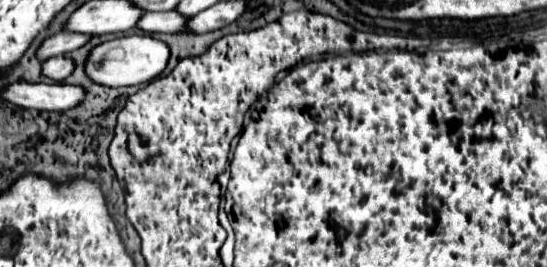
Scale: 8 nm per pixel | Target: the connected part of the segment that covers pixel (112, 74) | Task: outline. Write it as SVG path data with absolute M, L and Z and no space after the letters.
M128 35L114 41L106 41L94 47L86 61L86 73L100 85L124 87L124 85L142 85L158 77L170 57L170 49L164 41L150 35Z

